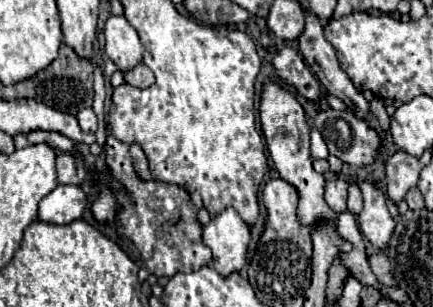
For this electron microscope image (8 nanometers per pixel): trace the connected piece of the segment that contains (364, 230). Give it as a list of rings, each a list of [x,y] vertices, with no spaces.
[[[365,178],[357,182],[363,192],[363,212],[357,216],[361,234],[377,248],[385,248],[395,228],[395,220],[389,216],[383,190],[377,188],[377,180]]]

